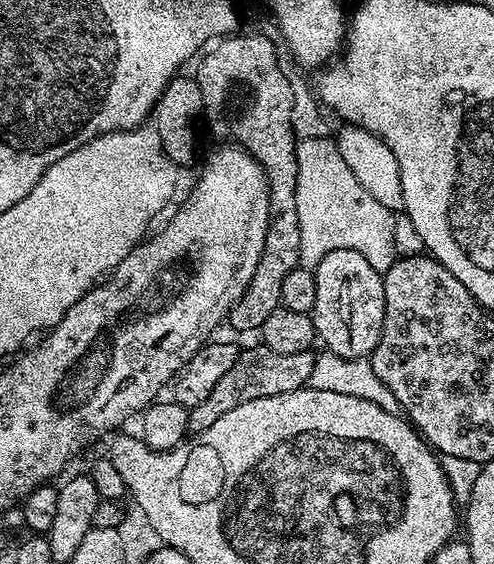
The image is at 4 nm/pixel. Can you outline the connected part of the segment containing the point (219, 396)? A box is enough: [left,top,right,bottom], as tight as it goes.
[187,345,316,433]

